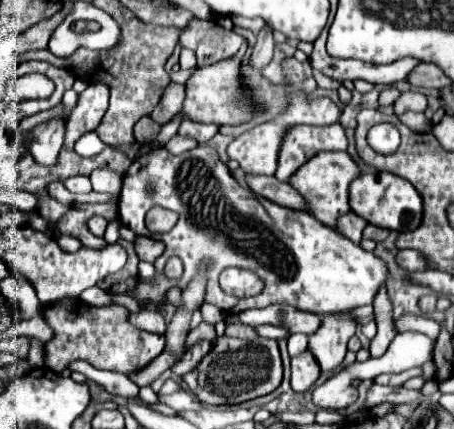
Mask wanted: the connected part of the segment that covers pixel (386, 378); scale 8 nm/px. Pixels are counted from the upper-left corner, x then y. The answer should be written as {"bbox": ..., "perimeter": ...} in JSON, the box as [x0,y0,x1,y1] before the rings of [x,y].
{"bbox":[375,369,421,387],"perimeter":[[[411,369],[411,371],[403,371],[399,375],[379,375],[375,377],[375,383],[379,385],[389,385],[389,387],[401,387],[407,379],[421,375],[421,369]]]}

